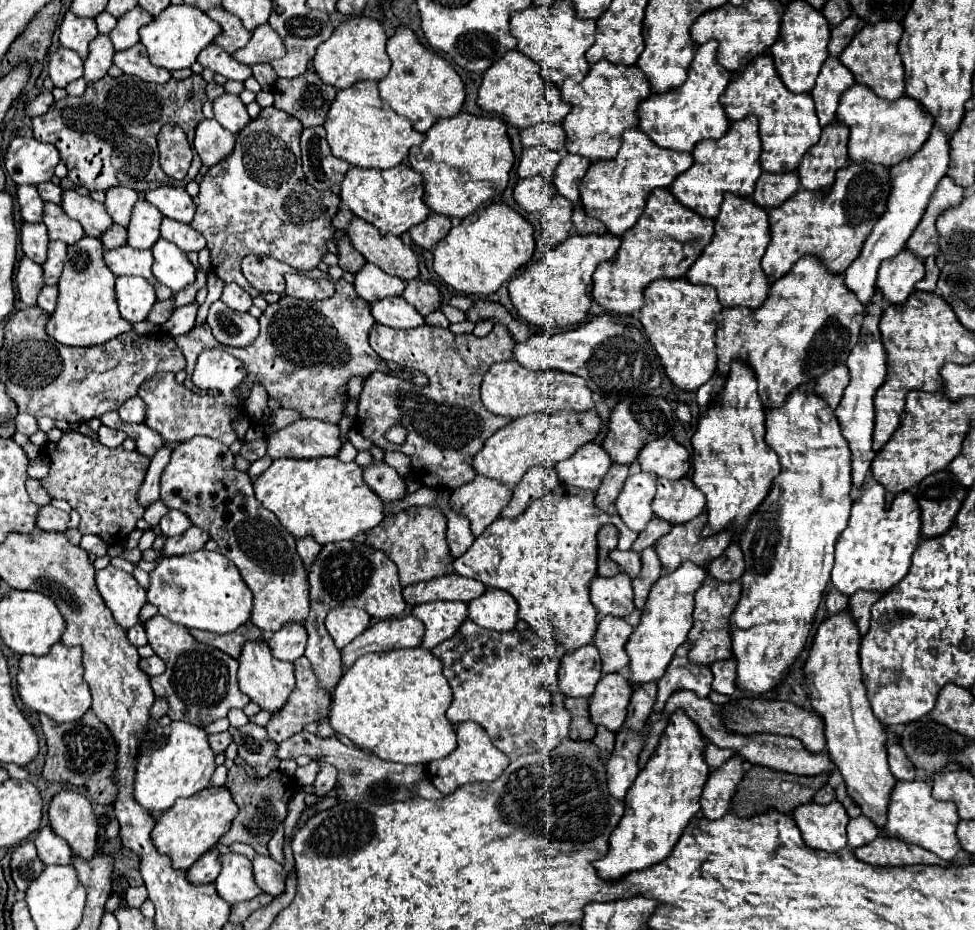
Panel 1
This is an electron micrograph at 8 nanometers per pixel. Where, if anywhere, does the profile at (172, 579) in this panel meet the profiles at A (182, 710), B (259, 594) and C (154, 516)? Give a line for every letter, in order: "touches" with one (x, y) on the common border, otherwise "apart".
A: touches (173, 621)
B: touches (242, 580)
C: apart

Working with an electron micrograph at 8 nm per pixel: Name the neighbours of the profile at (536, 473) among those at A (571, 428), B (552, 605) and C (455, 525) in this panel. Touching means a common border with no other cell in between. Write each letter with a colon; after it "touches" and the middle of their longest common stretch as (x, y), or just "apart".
A: touches (529, 468)
B: touches (529, 504)
C: apart

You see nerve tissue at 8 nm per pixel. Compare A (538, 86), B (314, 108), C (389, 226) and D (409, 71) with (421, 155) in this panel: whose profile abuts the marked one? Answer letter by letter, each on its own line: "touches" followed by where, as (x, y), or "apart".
A: touches (501, 119)
B: apart
C: touches (422, 185)
D: touches (440, 119)

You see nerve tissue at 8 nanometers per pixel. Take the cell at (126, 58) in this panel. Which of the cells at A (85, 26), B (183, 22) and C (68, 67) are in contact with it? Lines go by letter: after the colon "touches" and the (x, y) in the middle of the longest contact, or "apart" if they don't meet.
A: apart
B: touches (150, 61)
C: apart

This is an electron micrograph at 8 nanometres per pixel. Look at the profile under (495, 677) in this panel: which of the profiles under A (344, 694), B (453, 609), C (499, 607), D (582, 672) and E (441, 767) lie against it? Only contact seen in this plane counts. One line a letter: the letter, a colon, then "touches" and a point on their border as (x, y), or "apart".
A: touches (448, 684)
B: touches (449, 636)
C: touches (487, 628)
D: touches (557, 681)
E: touches (487, 736)

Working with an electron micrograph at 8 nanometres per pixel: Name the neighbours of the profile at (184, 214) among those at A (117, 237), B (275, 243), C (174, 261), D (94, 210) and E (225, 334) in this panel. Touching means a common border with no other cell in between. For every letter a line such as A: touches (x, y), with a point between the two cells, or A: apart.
A: apart
B: touches (194, 210)
C: apart
D: apart
E: apart

